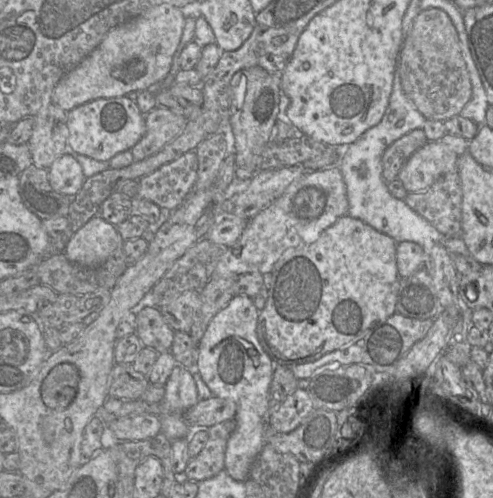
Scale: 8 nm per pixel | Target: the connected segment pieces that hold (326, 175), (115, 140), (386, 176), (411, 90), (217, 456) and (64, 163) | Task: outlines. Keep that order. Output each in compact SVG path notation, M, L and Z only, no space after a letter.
M338 166L306 172L294 180L271 205L248 221L237 242L227 249L219 259L211 279L238 277L254 272L262 275L269 274L284 252L315 242L324 230L333 225L340 217L346 215L348 209L347 188Z
M127 96L99 98L67 113L68 147L98 161L109 161L118 153L131 150L146 132L145 115Z
M414 129L394 141L382 155L383 180L388 183L396 179L405 162L426 142L423 129Z
M440 8L421 11L398 53L401 88L426 120L445 120L458 115L472 96L472 86L462 57L457 31Z
M209 427L209 439L200 453L187 464L183 474L187 480L199 482L209 479L225 469L227 440L216 434L215 427Z
M69 153L57 158L47 172L53 190L69 196L74 196L85 181L81 165Z

